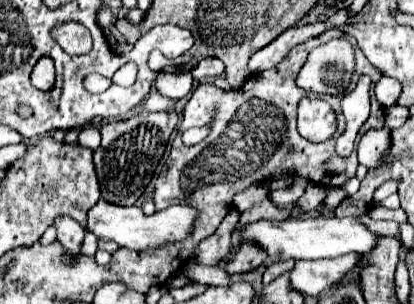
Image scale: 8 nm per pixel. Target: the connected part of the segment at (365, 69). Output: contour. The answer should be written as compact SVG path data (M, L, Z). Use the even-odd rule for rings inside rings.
M349 39L351 43L353 43L353 49L355 49L355 55L357 55L357 69L355 69L355 79L359 77L359 75L369 75L371 77L371 81L373 81L373 85L381 79L381 73L367 61L367 57L363 55L363 51L357 47L357 43L355 43L355 39Z

